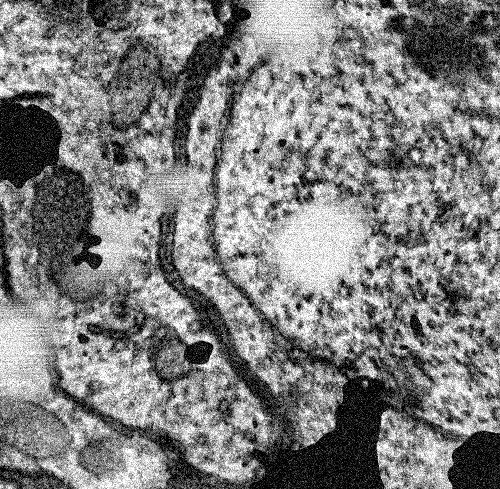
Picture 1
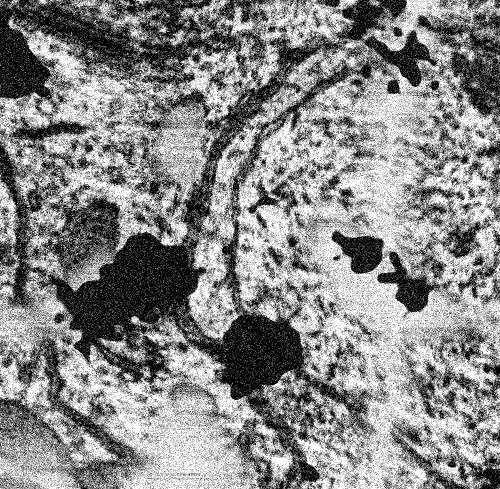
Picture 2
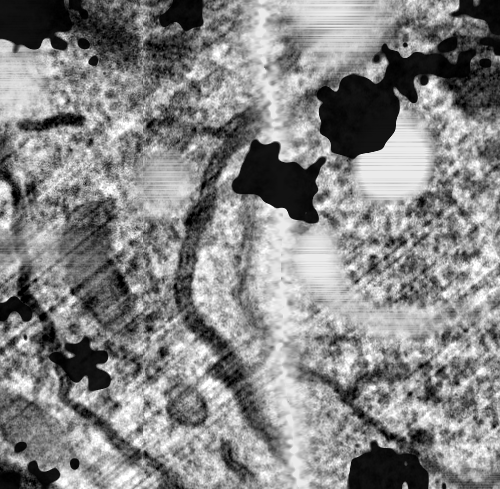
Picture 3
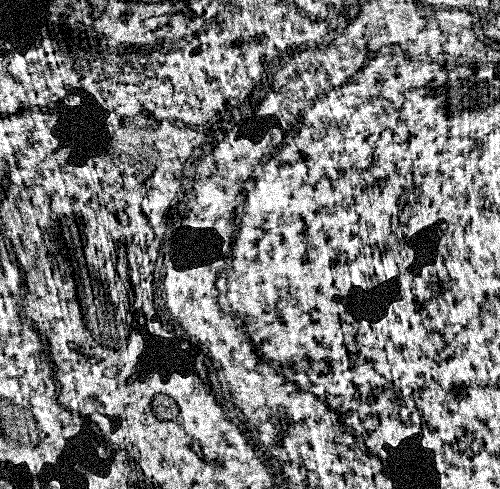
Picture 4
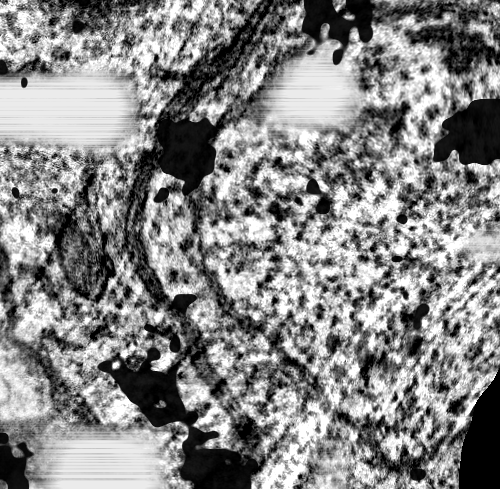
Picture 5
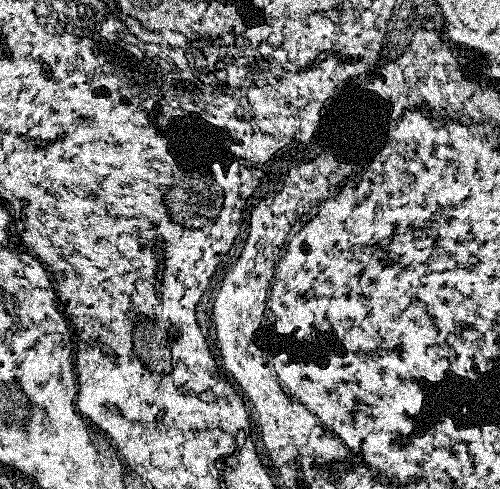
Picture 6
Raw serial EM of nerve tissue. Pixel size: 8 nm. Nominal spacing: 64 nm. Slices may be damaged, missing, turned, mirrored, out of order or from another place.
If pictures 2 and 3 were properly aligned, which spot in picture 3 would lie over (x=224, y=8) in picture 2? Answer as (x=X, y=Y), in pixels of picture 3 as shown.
(x=225, y=1)

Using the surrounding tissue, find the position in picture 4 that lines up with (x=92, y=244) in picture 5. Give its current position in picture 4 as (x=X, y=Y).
(x=120, y=310)

